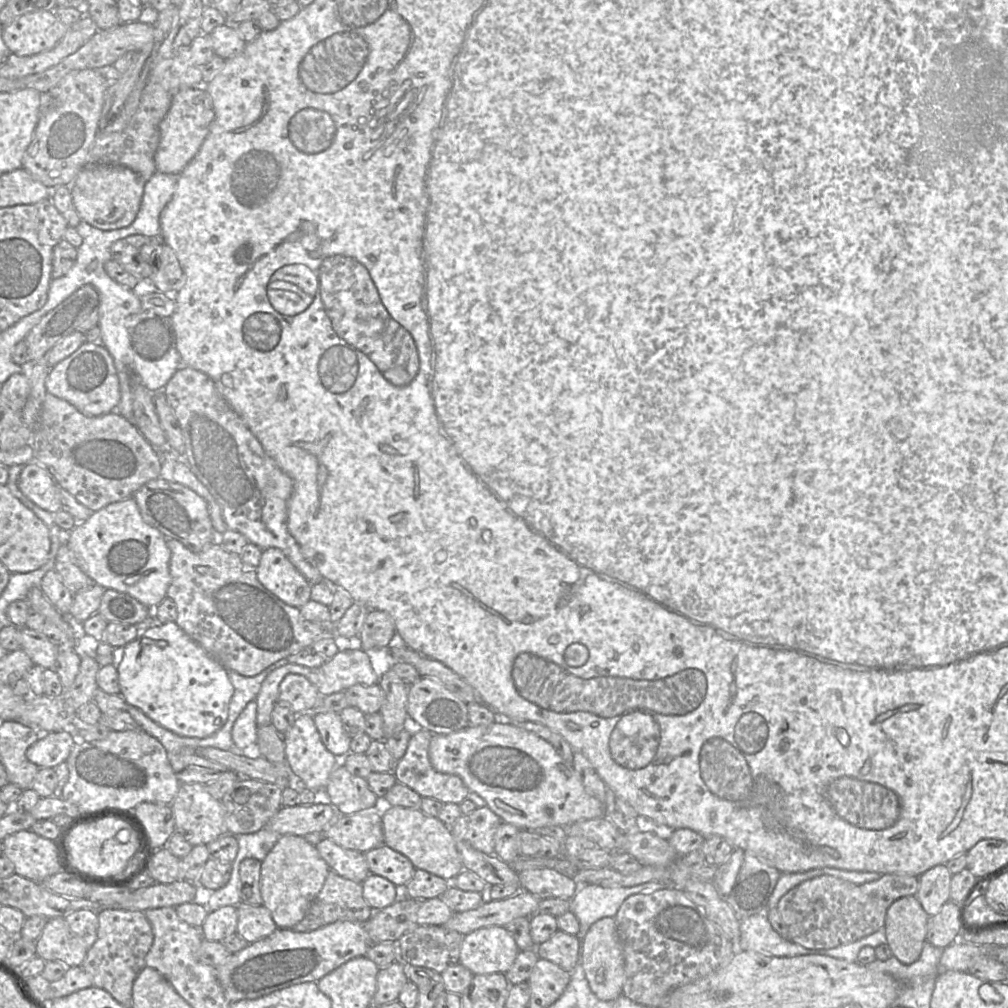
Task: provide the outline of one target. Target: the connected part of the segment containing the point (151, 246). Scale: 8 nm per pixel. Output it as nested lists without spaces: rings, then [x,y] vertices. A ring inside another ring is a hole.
[[[140,234],[130,235],[112,244],[111,260],[117,261],[127,272],[134,276],[145,279],[154,275],[162,265],[161,242],[161,237],[149,237]]]

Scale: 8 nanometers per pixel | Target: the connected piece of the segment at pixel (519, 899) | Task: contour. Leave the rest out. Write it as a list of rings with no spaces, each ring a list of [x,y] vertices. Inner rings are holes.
[[[525,890],[500,900],[486,899],[475,909],[454,913],[442,926],[464,936],[480,928],[504,927],[516,918],[536,914],[540,900],[538,896]]]

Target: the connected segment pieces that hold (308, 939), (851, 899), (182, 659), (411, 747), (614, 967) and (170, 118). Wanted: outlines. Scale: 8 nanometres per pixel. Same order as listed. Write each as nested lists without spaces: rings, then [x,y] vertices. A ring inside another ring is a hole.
[[[336,921],[311,932],[278,928],[268,937],[249,944],[243,950],[232,954],[224,965],[217,967],[217,977],[225,997],[230,1003],[245,999],[257,999],[292,985],[317,982],[349,960],[365,956],[372,945],[364,923]]]
[[[883,874],[879,879],[855,884],[831,875],[800,883],[780,899],[777,910],[788,929],[788,940],[807,949],[830,949],[849,944],[882,929],[886,912],[897,899],[915,895],[919,876]]]
[[[175,622],[139,631],[139,636],[124,647],[123,659],[117,671],[120,695],[127,704],[137,707],[150,719],[177,735],[205,738],[217,732],[228,719],[229,705],[234,694],[228,670]]]
[[[414,729],[404,756],[396,762],[393,769],[394,776],[397,782],[408,786],[422,798],[429,797],[439,800],[443,804],[454,803],[459,805],[467,798],[470,790],[459,776],[441,773],[432,767],[429,759],[429,745],[432,736],[433,733],[428,730]]]
[[[604,917],[590,926],[581,942],[581,963],[590,989],[599,1000],[610,1001],[623,994],[624,953],[615,918]]]
[[[204,85],[177,91],[170,109],[159,125],[160,141],[154,156],[156,171],[179,175],[198,154],[215,117],[213,101]]]

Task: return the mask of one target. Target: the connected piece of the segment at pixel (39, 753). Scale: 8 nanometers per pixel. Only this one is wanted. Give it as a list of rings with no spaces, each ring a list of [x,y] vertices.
[[[72,729],[50,732],[28,748],[26,757],[39,768],[55,768],[67,760],[76,742]]]

